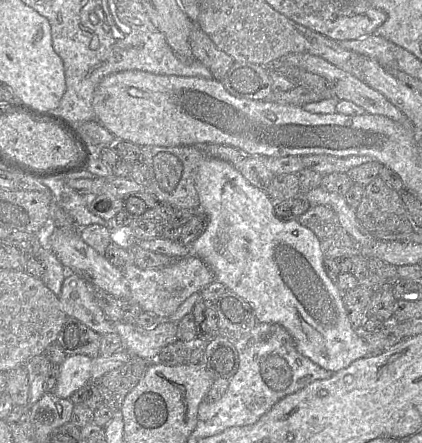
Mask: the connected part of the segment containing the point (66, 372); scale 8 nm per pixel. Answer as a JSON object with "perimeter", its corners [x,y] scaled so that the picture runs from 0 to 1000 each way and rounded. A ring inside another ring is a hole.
{"perimeter":[[[204,801],[159,804],[140,826],[128,889],[161,901],[180,880],[216,858],[218,808]]]}

